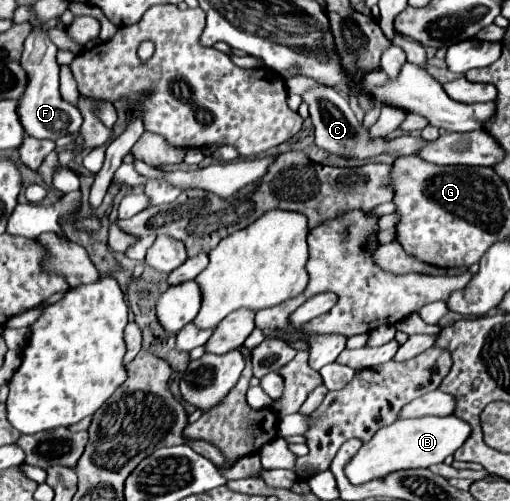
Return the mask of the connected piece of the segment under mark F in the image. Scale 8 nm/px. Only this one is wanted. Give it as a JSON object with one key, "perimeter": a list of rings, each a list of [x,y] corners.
{"perimeter":[[[32,31],[24,43],[24,53],[20,59],[22,69],[28,73],[28,85],[24,97],[18,101],[18,117],[24,131],[36,139],[52,139],[66,133],[78,133],[82,115],[76,105],[68,103],[60,95],[59,73],[60,67],[56,63],[56,45],[48,39],[46,31]]]}

